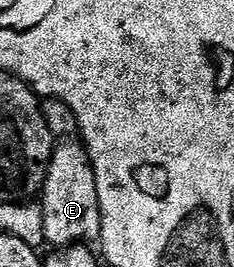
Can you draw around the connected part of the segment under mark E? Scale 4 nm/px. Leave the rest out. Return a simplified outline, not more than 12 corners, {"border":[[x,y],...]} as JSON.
{"border":[[78,141],[50,154],[40,192],[45,242],[102,234],[96,177]]}

